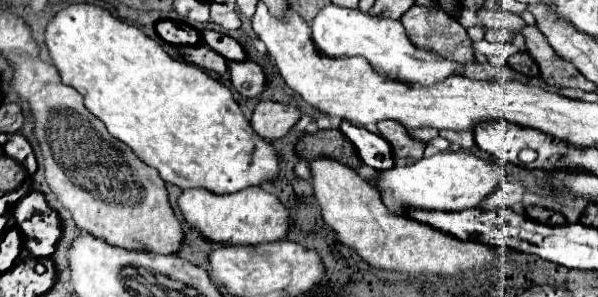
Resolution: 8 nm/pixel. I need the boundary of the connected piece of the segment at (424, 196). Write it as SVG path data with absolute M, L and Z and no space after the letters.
M442 151L430 157L422 157L414 165L394 167L380 171L374 187L378 189L382 203L394 215L408 215L414 209L424 211L464 211L478 207L480 201L492 193L504 179L504 171L492 163L466 151Z

